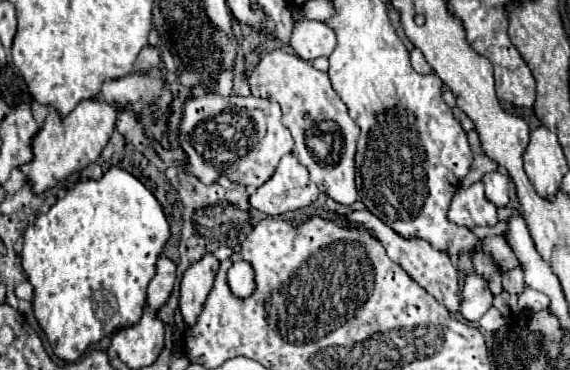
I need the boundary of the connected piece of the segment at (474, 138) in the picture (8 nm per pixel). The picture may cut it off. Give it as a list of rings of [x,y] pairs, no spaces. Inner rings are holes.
[[[475,130],[467,132],[467,138],[469,138],[469,146],[471,146],[471,150],[473,150],[473,164],[471,164],[469,174],[461,180],[461,186],[463,186],[463,188],[467,188],[467,186],[471,186],[473,182],[481,180],[487,172],[497,170],[497,164],[483,152],[477,132],[475,132]]]

